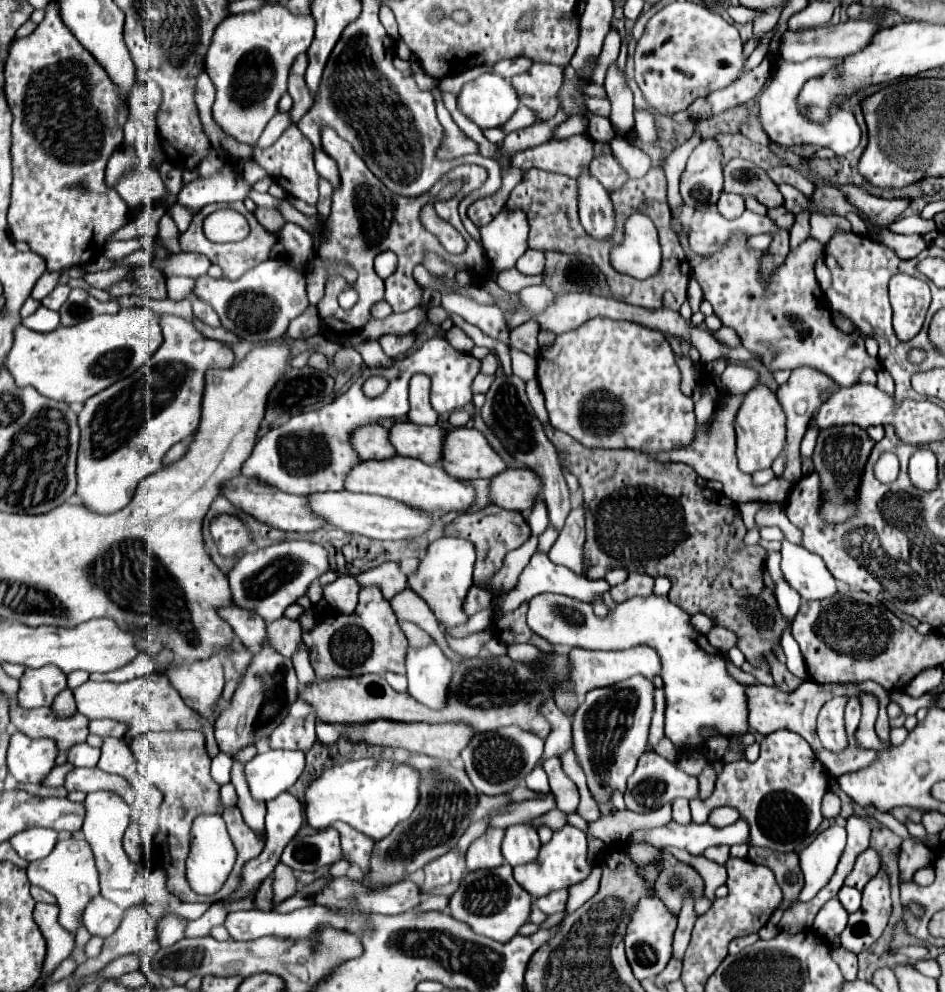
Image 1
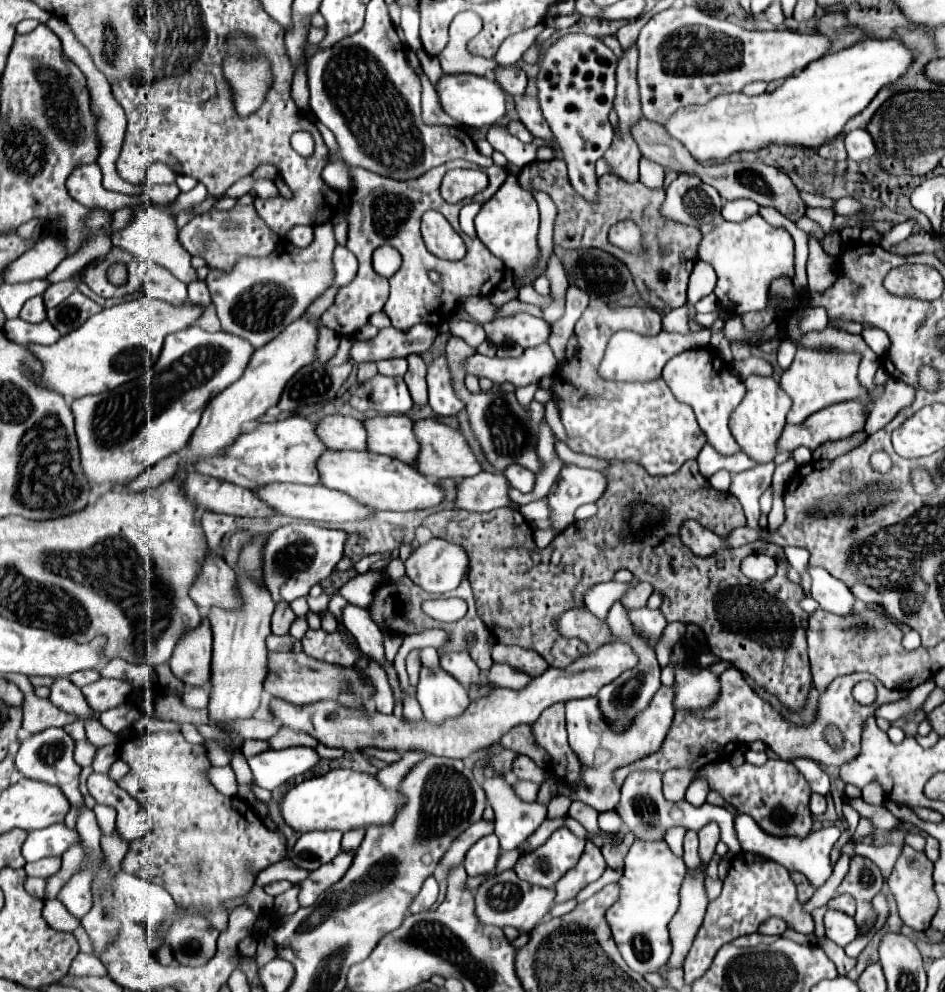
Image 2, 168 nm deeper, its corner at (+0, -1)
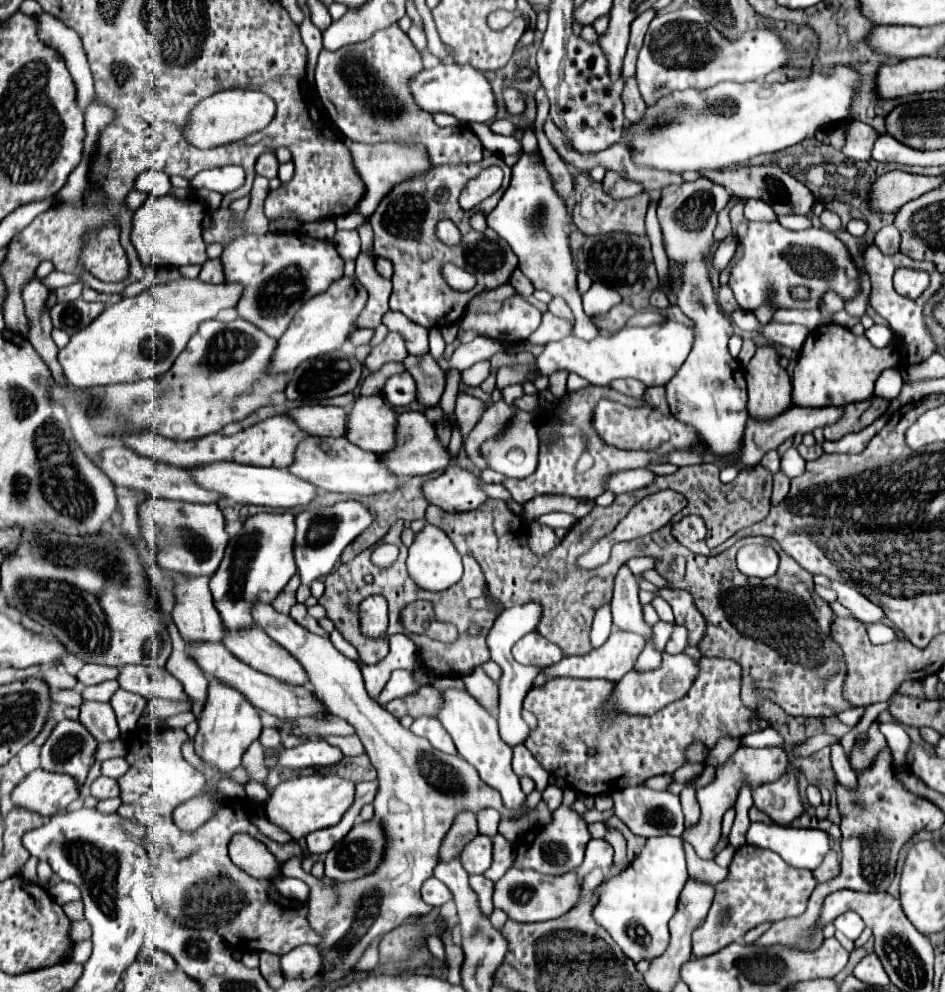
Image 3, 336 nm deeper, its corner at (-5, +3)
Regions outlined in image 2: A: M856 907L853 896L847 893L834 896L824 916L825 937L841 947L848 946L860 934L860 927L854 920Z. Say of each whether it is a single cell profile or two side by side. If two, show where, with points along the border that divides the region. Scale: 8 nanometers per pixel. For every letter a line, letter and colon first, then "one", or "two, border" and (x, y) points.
A: two, border (828, 908), (839, 909), (853, 917)

